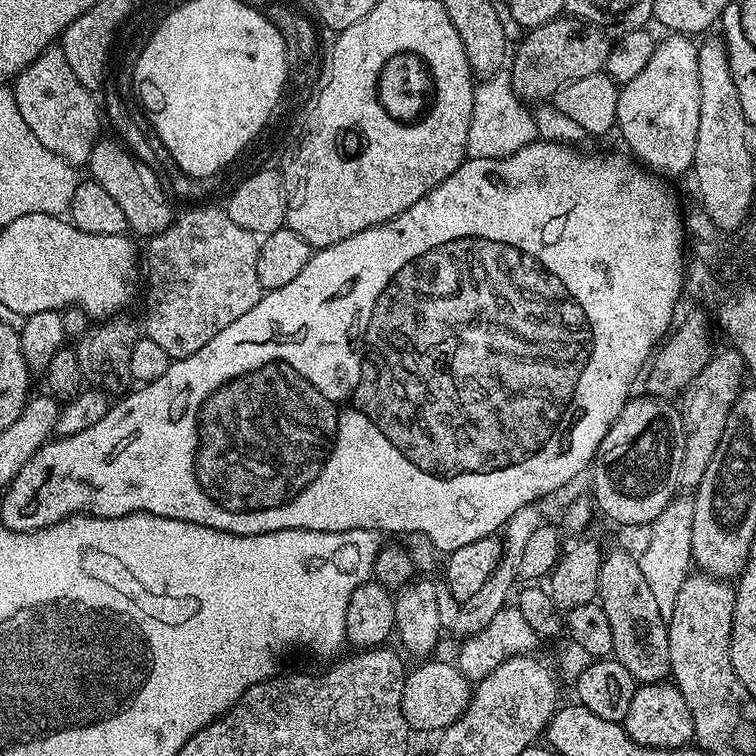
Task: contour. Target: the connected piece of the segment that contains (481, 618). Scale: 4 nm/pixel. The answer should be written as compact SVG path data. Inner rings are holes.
M536 504L522 506L522 510L514 513L508 519L507 524L504 525L502 529L504 553L494 570L494 574L490 574L490 578L486 578L486 582L482 582L478 594L470 594L470 598L466 598L461 603L458 618L454 618L454 622L450 626L451 631L456 631L460 638L473 636L478 630L485 628L490 623L490 618L494 618L494 614L498 614L498 610L509 603L520 577L522 553L526 550L526 542L534 535L534 530L538 530L538 526L542 523L542 516L540 516L538 509L539 507Z

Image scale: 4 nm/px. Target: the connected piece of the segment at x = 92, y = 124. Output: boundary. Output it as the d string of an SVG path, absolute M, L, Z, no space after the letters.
M59 47L47 48L39 58L27 64L14 81L14 91L18 110L22 114L22 118L26 118L26 126L30 126L30 130L34 130L34 138L38 138L38 142L42 142L42 146L46 146L46 150L61 156L67 164L87 165L90 150L102 136L102 132L100 132L102 112L97 101L96 104L92 101L93 93L89 88L82 86L82 82L78 82L78 78L74 78L74 70L70 70L70 62L66 62Z

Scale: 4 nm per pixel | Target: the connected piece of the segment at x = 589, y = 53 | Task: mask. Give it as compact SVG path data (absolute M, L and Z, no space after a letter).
M561 14L556 19L531 29L525 36L528 37L517 48L515 45L514 55L510 60L513 89L524 102L547 101L549 98L555 97L556 93L570 82L578 82L578 78L590 78L590 74L604 71L604 63L610 47L610 40L607 40L609 37L601 29L586 24L582 20Z

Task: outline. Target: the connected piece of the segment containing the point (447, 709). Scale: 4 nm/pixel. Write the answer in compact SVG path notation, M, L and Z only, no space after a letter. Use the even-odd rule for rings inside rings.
M437 658L425 659L412 673L403 677L402 714L413 733L433 732L449 728L468 709L472 700L473 685L460 673L455 663Z

